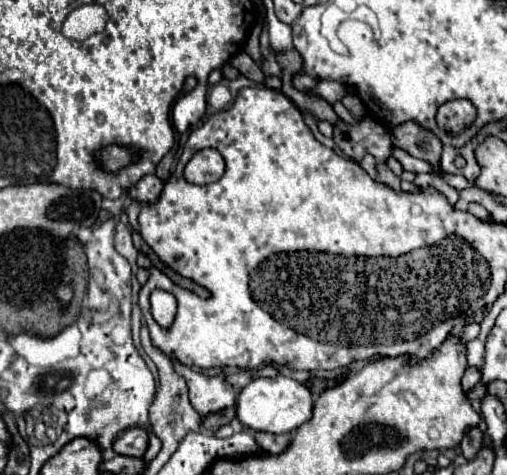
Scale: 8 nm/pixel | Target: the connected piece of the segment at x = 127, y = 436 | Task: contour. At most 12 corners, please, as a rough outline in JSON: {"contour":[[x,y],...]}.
{"contour":[[142,427],[122,431],[114,453],[142,457],[148,449],[148,435]]}

